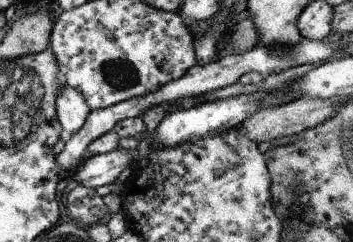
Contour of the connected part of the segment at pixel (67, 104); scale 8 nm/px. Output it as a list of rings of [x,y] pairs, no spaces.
[[[63,84],[56,96],[56,119],[63,135],[70,136],[78,132],[89,112],[90,108],[86,106],[84,98]]]

